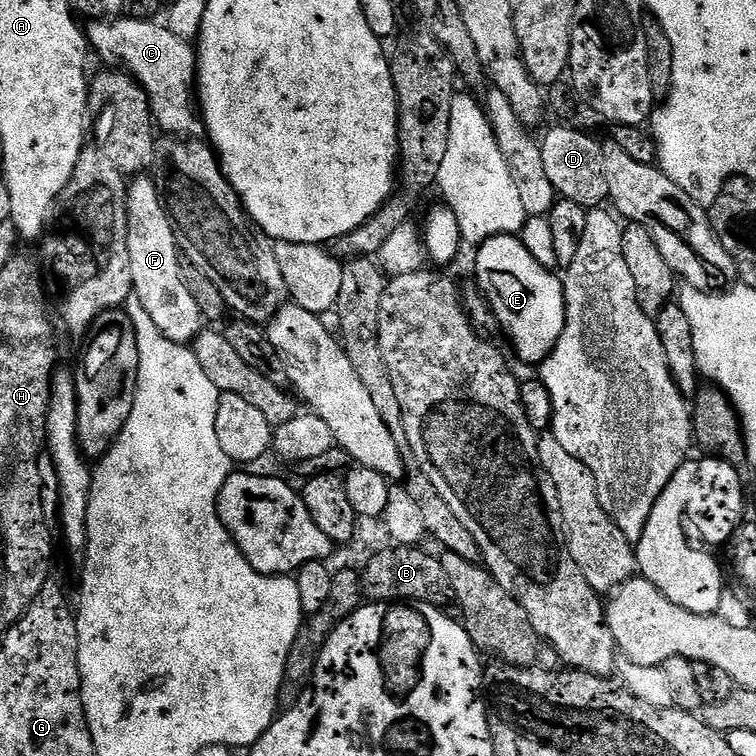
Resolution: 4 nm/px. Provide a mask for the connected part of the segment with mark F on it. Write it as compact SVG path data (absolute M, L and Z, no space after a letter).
M141 174L129 183L126 218L126 246L130 246L130 274L135 299L146 306L158 330L162 330L170 342L191 345L202 330L202 317L180 273L182 253L176 243L176 228L166 214L160 191L151 175Z

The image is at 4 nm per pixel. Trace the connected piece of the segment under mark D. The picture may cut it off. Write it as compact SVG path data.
M556 126L539 141L542 154L542 166L546 166L546 178L554 186L557 197L578 202L586 209L599 208L608 200L606 186L606 166L604 165L604 149L601 141L579 132L572 126Z

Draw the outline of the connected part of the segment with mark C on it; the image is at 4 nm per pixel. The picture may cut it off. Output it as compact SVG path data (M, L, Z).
M109 18L89 23L86 39L91 51L95 55L97 52L108 63L105 65L119 66L139 82L148 95L153 121L161 133L172 138L200 138L205 135L204 118L198 111L198 52L189 41L176 37L163 23L127 18Z

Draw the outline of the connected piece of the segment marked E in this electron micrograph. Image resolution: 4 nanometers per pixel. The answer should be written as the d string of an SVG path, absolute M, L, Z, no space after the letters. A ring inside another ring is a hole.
M517 235L491 237L480 244L476 252L476 284L491 306L493 319L502 326L524 361L533 366L543 363L565 330L563 279L542 267Z

